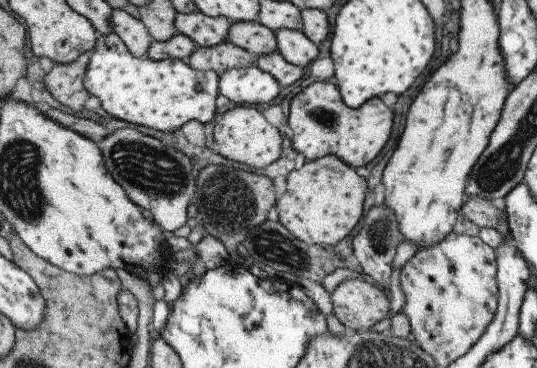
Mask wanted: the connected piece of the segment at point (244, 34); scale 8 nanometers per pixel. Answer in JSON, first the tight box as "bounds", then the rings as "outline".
{"bounds":[228,20,277,58],"outline":[[[259,20],[231,23],[228,40],[252,53],[255,58],[277,50],[276,35]]]}

